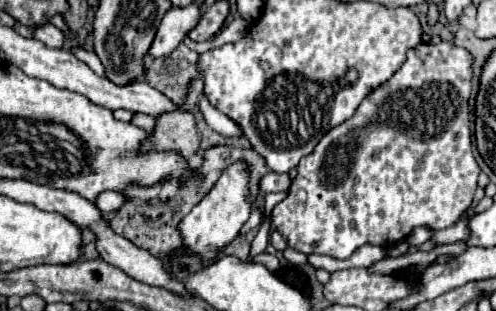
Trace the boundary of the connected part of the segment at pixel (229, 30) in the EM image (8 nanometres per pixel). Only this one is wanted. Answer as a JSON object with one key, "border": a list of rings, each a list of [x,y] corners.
{"border":[[[237,18],[225,29],[223,29],[215,38],[209,39],[205,42],[194,42],[188,38],[188,35],[186,35],[183,42],[190,49],[196,51],[199,54],[203,54],[204,52],[220,47],[223,44],[240,40],[246,35],[248,26],[248,23],[244,19]]]}

